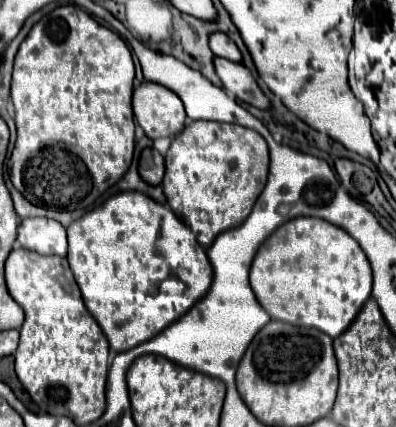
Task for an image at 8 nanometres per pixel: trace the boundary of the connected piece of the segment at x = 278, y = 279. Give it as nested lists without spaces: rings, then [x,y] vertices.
[[[298,217],[280,225],[258,247],[250,267],[250,285],[272,319],[316,327],[338,337],[370,297],[372,271],[364,251],[344,229],[324,219]]]

